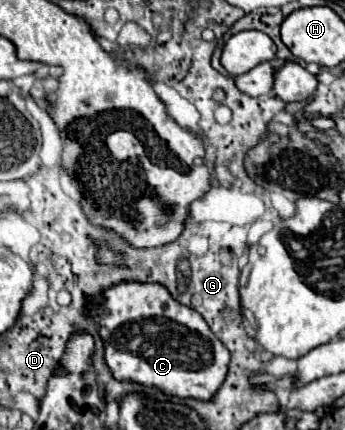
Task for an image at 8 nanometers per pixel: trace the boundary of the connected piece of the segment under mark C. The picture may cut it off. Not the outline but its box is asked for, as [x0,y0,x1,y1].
[84,281,230,401]

